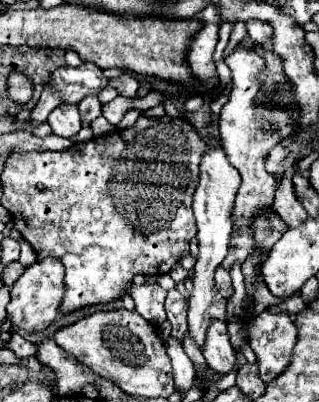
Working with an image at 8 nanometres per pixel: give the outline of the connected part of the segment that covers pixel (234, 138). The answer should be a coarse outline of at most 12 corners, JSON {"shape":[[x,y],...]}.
{"shape":[[225,57],[221,145],[241,175],[223,269],[255,249],[251,219],[273,203],[265,155],[293,133],[289,111],[253,105],[263,59]]}

